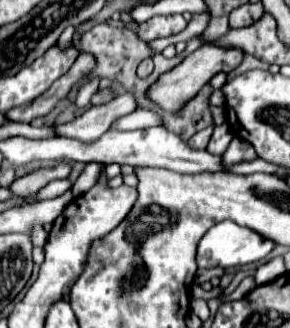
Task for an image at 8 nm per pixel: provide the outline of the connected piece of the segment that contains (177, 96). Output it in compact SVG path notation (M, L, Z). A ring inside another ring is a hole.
M204 44L194 54L190 54L182 64L178 64L170 72L160 74L158 80L148 86L146 98L150 102L158 104L164 112L180 114L182 106L186 106L186 102L190 102L190 98L194 98L194 94L198 94L198 90L202 90L202 86L206 86L214 74L230 72L232 68L236 68L240 64L240 60L242 60L242 50L236 50L236 48L234 50L224 50L224 48L218 48L218 46Z

